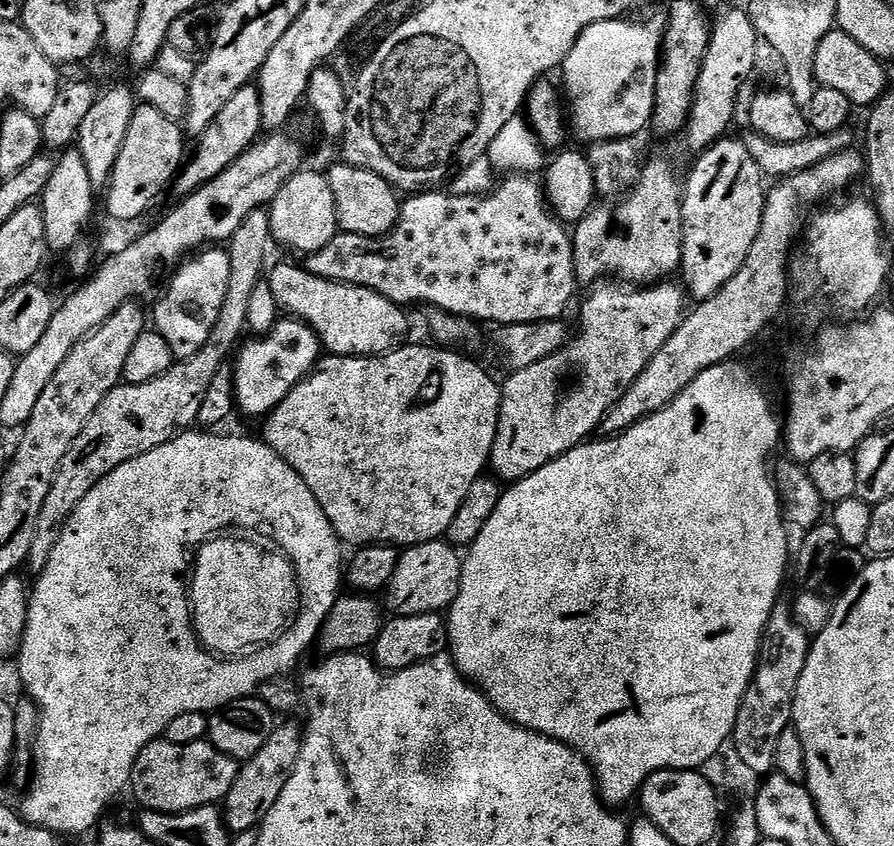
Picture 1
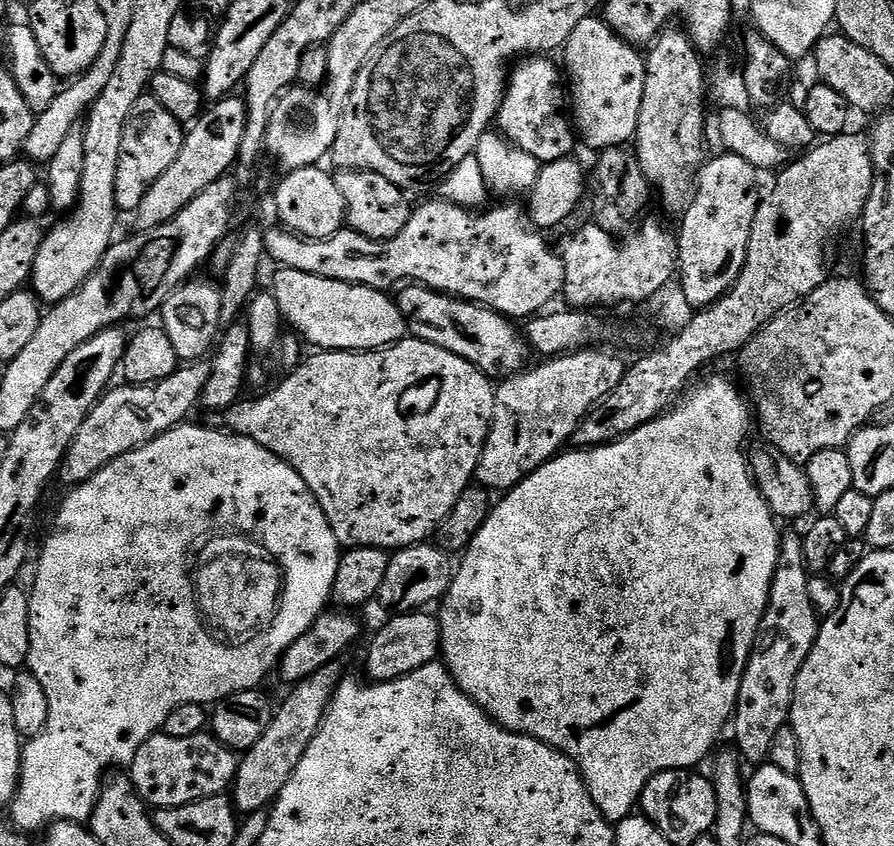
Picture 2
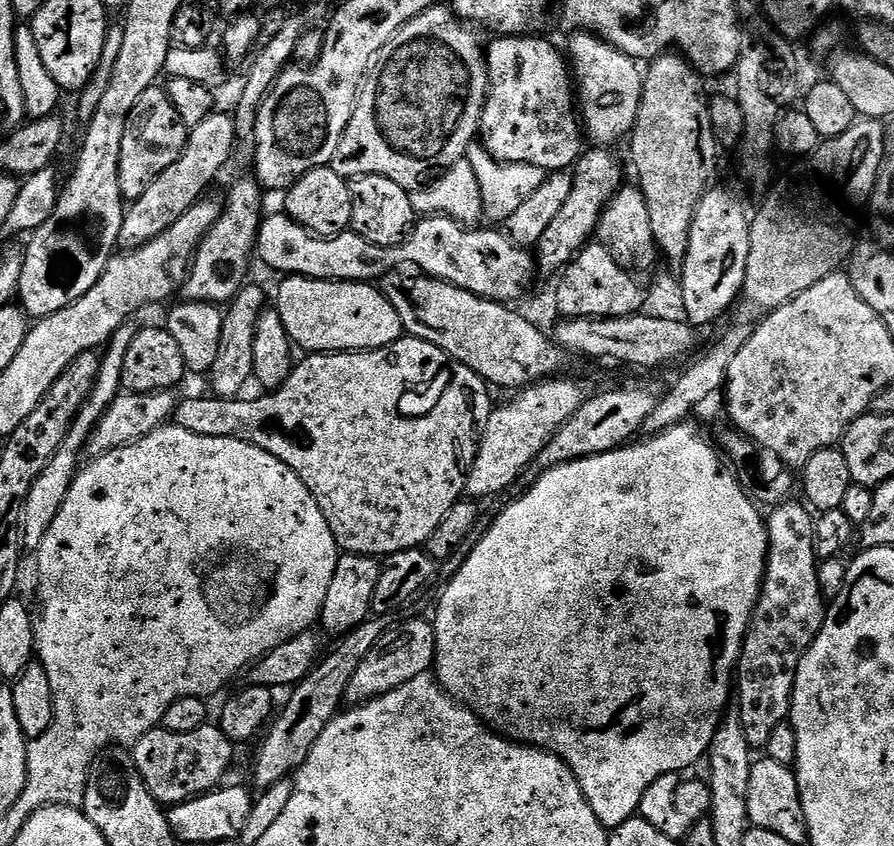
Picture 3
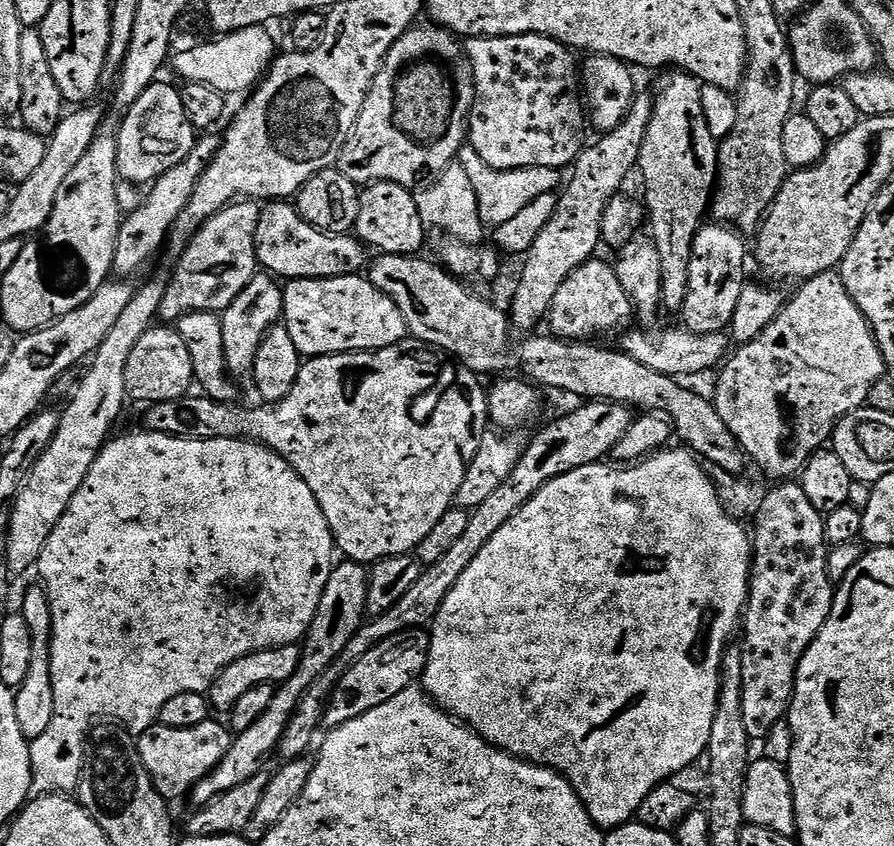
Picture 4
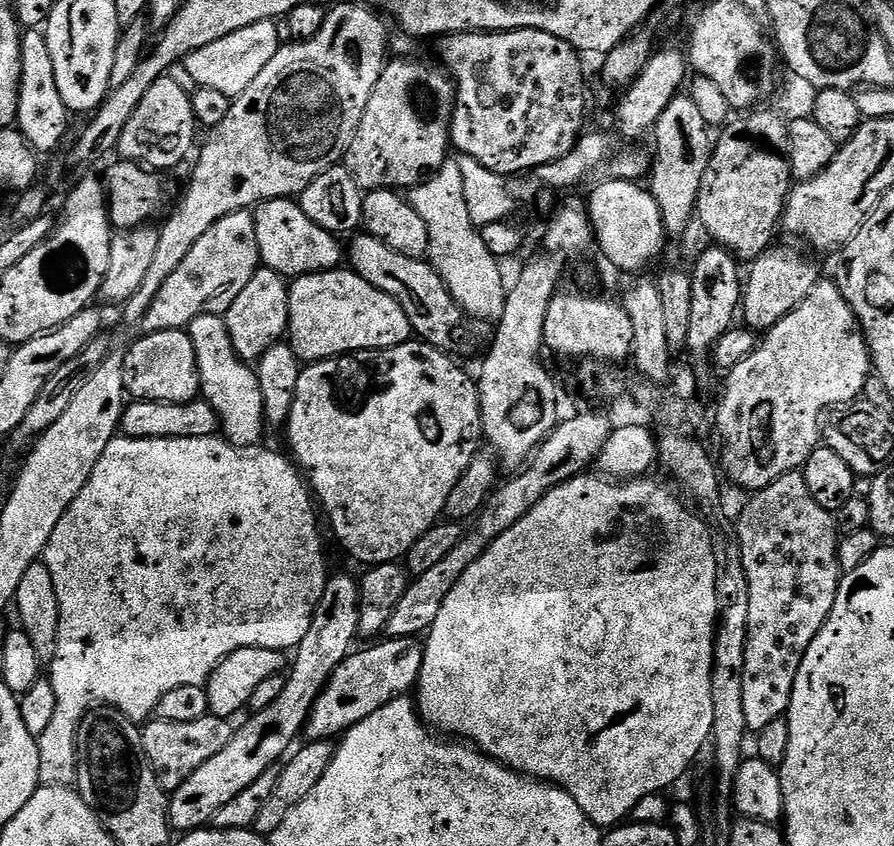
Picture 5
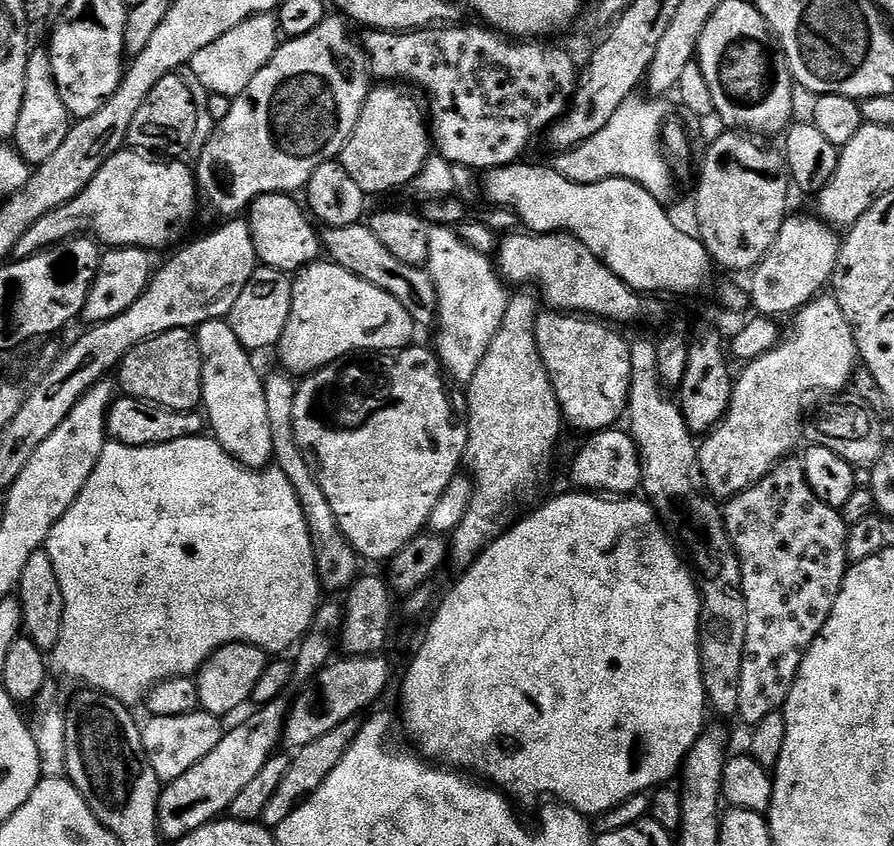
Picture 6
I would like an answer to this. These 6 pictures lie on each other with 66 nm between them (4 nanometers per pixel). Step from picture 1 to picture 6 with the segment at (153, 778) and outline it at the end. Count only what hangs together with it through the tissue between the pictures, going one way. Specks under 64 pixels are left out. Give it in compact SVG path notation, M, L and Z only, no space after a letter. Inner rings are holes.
M203 710L194 714L178 714L176 718L148 716L145 721L140 729L142 746L161 785L182 778L190 766L198 766L198 762L202 762L202 758L206 758L206 754L210 754L218 742L222 742L226 731L225 721L221 717Z

